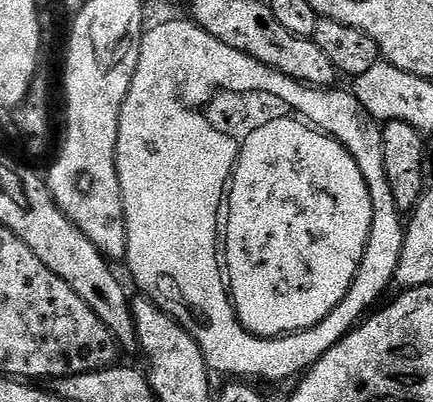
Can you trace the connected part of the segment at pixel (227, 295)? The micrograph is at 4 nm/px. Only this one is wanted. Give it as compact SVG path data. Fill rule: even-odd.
M183 19L158 23L151 31L149 28L143 34L140 61L120 109L116 165L128 233L124 263L125 266L130 266L130 275L134 278L135 285L142 290L139 292L160 309L164 309L164 313L172 316L194 338L196 345L200 345L206 358L206 366L211 372L218 374L219 371L222 375L230 375L226 377L259 375L262 379L293 380L301 376L304 369L308 369L325 351L332 349L334 343L344 338L346 332L367 314L366 307L373 308L373 303L381 297L382 290L391 286L391 272L378 270L386 266L392 269L398 263L397 250L402 246L403 216L396 201L392 201L385 190L375 190L372 194L374 212L370 239L360 261L359 272L346 296L309 335L286 339L282 343L262 343L244 335L234 321L238 317L232 317L238 315L236 307L240 307L232 271L232 253L238 251L232 251L234 217L224 209L225 185L230 185L230 179L240 171L238 167L244 155L242 149L248 145L252 135L272 123L294 121L319 129L338 127L336 138L366 169L370 169L373 163L374 166L381 164L382 127L349 90L319 89L297 83L284 73L224 45L224 41L216 41L216 37L197 27L193 21ZM214 174L218 174L217 179L212 179Z

